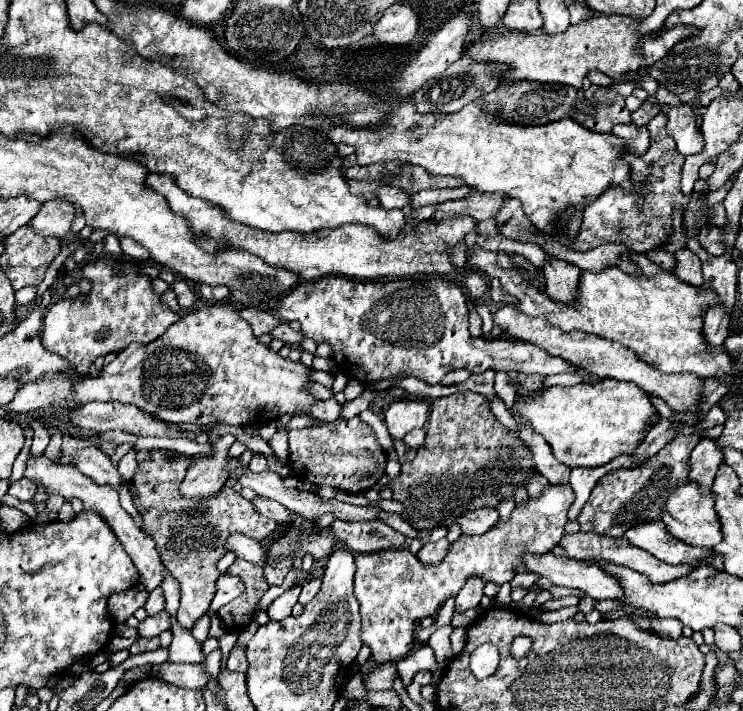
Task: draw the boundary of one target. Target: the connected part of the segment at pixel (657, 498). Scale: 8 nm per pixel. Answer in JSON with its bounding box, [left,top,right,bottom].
[576,432,700,538]

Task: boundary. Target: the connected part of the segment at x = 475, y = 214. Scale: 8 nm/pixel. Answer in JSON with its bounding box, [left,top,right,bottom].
[438,192,508,222]

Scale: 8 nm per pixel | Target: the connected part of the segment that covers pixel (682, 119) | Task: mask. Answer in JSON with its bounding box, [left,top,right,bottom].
[648,96,704,156]

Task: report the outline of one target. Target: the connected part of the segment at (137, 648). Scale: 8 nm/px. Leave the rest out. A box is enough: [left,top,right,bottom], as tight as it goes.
[130,638,160,654]

